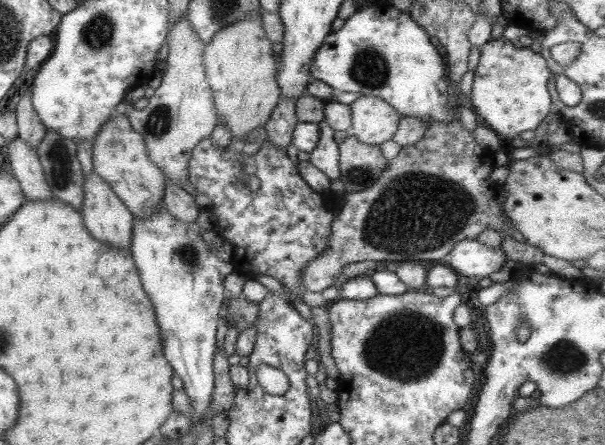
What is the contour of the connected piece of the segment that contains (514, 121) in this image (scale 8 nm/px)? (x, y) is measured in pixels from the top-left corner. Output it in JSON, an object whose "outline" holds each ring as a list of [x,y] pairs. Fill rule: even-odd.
{"outline":[[[505,38],[492,39],[480,48],[472,84],[472,106],[480,122],[494,130],[508,144],[517,134],[535,130],[549,111],[554,109],[548,89],[553,78],[553,71],[540,53],[527,47],[516,48],[514,42]]]}

